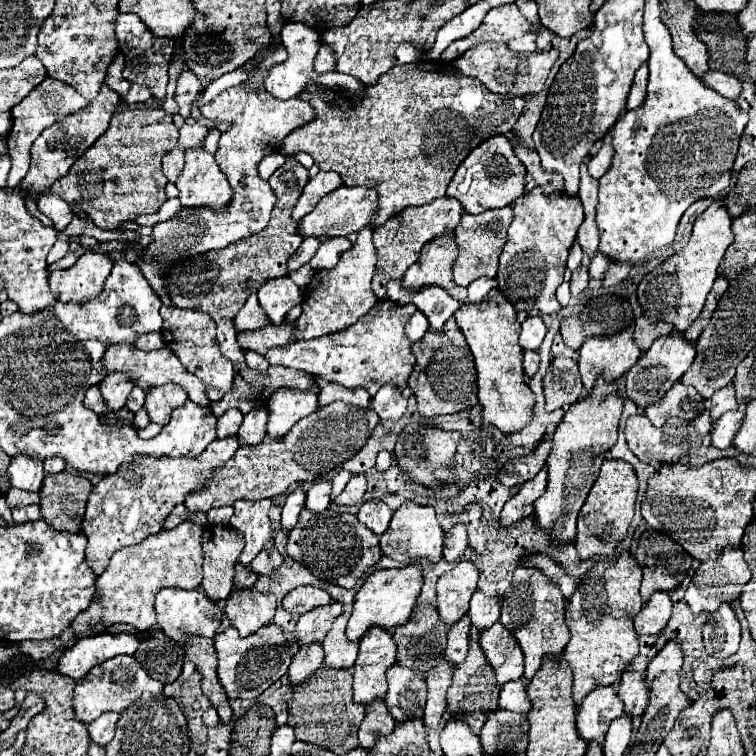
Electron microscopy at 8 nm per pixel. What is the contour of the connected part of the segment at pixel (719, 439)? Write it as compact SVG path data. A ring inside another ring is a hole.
M736 410L736 412L726 412L724 416L720 416L720 418L712 424L712 428L710 428L710 432L708 432L710 444L712 444L714 448L728 448L728 446L732 444L734 434L738 432L738 426L742 424L742 418L744 418L744 412L740 412L740 410Z

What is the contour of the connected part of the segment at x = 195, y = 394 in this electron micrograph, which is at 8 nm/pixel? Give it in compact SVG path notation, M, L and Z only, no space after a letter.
M116 344L116 346L110 346L104 354L104 366L106 366L106 372L132 372L134 374L134 380L136 380L136 386L140 388L154 388L154 386L162 386L162 384L180 384L180 386L186 386L186 392L190 396L192 402L200 404L200 406L208 406L210 400L206 398L206 388L202 386L202 380L196 378L194 374L190 374L182 364L180 360L176 358L176 354L170 350L170 348L160 348L160 350L152 350L152 352L142 352L138 350L134 344Z

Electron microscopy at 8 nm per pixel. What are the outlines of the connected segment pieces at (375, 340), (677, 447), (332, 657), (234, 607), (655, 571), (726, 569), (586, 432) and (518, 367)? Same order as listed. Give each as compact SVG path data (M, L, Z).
M378 300L370 312L366 312L354 326L338 334L292 342L290 346L270 348L264 356L270 364L280 364L286 368L296 368L308 372L324 382L338 382L346 388L364 386L370 396L378 392L380 386L392 384L400 390L406 388L408 376L414 368L414 354L410 350L410 340L404 334L404 324L416 312L412 304L400 306L390 300Z
M636 414L630 416L626 420L626 442L628 448L646 464L658 466L658 464L672 464L672 462L682 462L688 458L688 454L692 452L692 448L696 446L696 442L700 440L700 434L696 432L696 428L686 422L686 420L670 420L666 422L662 428L656 428L650 424L650 420L644 414Z
M348 604L344 608L344 612L334 620L334 626L328 630L322 646L326 652L324 662L332 668L352 668L356 662L356 654L358 654L358 642L350 642L346 638L346 622L352 614L352 604Z
M254 588L246 590L234 590L230 598L226 600L224 614L228 616L230 624L238 628L240 636L246 638L254 632L258 632L264 624L268 624L274 618L276 610L276 598L274 594L262 594Z
M648 528L640 536L634 556L636 556L636 560L644 572L642 588L640 588L640 594L644 600L648 600L658 590L664 590L664 592L674 590L686 578L686 574L692 566L692 556L686 554L686 550L682 550L682 546L678 542L674 542L668 534L662 534L660 530L652 530L652 528Z
M726 546L716 560L706 560L696 568L696 572L694 572L694 576L688 584L688 590L684 594L684 600L694 614L716 612L720 608L720 604L738 600L740 592L742 592L742 586L748 580L750 580L750 568L744 562L744 550L734 548L734 546Z
M598 382L594 384L594 390L572 404L560 424L556 426L556 432L552 436L552 450L546 460L548 466L548 488L546 492L534 502L534 518L540 528L550 528L556 542L572 542L576 536L576 518L578 512L598 478L600 466L604 462L604 454L616 444L618 438L618 422L622 414L624 402L618 394L616 382Z
M494 288L488 292L482 302L462 304L454 314L466 342L474 354L476 370L478 370L478 400L482 404L484 422L500 428L510 434L526 426L532 418L534 394L530 386L524 382L522 370L522 348L518 344L520 322L516 320L516 310L510 306L506 298L502 298L500 290Z

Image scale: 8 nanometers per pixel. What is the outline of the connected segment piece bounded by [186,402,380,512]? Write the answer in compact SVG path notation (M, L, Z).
M330 402L330 406L322 406L294 424L290 434L282 438L264 436L258 446L238 448L232 460L214 468L210 482L202 490L196 490L186 498L186 508L208 512L216 506L232 506L236 500L274 498L300 482L316 482L350 460L366 444L378 420L378 414L370 408L362 410L346 402Z

